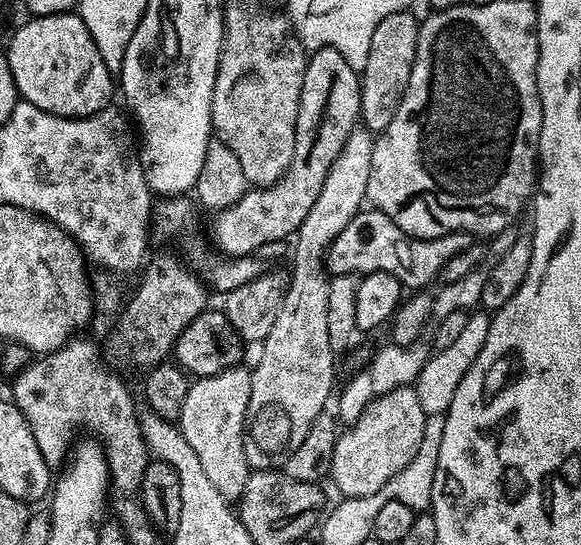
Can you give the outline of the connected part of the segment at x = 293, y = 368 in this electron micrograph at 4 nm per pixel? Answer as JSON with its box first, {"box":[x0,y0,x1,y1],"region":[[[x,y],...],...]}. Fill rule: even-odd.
{"box":[244,128,375,470],"region":[[[355,128],[348,136],[348,140],[344,144],[344,148],[340,148],[340,156],[336,156],[336,160],[332,164],[332,168],[328,172],[328,176],[324,180],[324,188],[320,188],[320,196],[316,196],[316,204],[312,204],[312,208],[308,212],[308,216],[304,216],[304,224],[300,224],[294,242],[294,275],[291,273],[288,278],[289,285],[286,287],[286,295],[284,296],[284,304],[280,304],[280,316],[276,320],[276,324],[272,324],[272,332],[268,332],[265,342],[261,343],[260,350],[262,355],[258,358],[258,367],[253,367],[250,375],[250,399],[246,405],[246,439],[244,440],[244,452],[248,464],[254,470],[278,470],[285,467],[288,456],[293,452],[296,445],[296,433],[298,422],[303,431],[312,428],[312,424],[316,420],[316,416],[320,416],[327,409],[326,401],[335,393],[334,390],[334,358],[336,351],[332,348],[332,344],[328,344],[328,288],[330,283],[328,275],[324,269],[324,259],[326,249],[332,244],[332,240],[336,240],[336,236],[340,236],[340,232],[344,232],[344,228],[348,228],[348,220],[352,220],[358,215],[358,211],[363,209],[366,202],[366,189],[368,188],[368,172],[372,172],[372,148],[374,147],[375,135],[365,128]]]}

